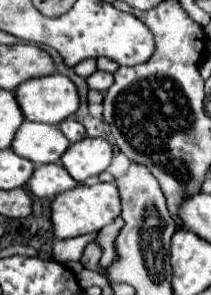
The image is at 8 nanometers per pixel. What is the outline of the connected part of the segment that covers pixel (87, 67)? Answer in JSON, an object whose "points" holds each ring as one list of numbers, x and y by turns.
{"points":[[85,59,83,63,79,63,77,67,73,67,73,71,77,73,77,75,81,75,81,77,89,77,89,75,93,75,95,73,95,69,97,69,97,63,95,63,95,59]]}

